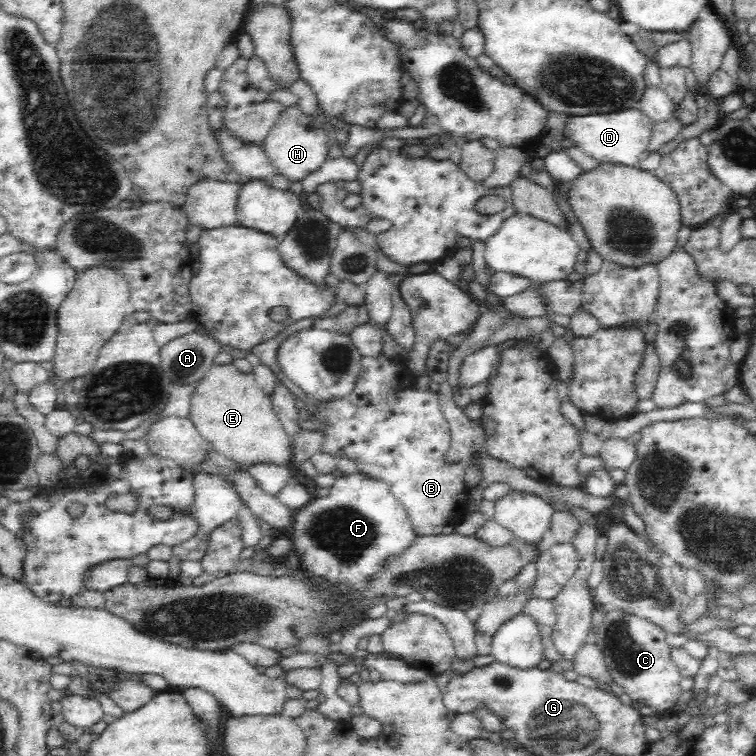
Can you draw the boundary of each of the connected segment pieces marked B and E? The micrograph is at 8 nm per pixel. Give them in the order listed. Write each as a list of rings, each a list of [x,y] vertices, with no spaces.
[[[380,351],[375,357],[374,355],[361,355],[359,358],[359,373],[358,382],[354,383],[354,388],[350,391],[350,394],[342,396],[342,398],[332,398],[332,400],[318,401],[314,408],[309,408],[309,412],[312,415],[312,422],[320,422],[322,424],[322,444],[320,444],[320,451],[326,453],[337,460],[340,458],[348,458],[356,464],[358,473],[366,474],[370,478],[381,480],[388,485],[390,492],[408,509],[413,520],[414,529],[420,536],[433,536],[440,534],[453,534],[454,529],[460,524],[460,520],[468,514],[467,507],[469,504],[469,488],[464,484],[465,471],[470,467],[470,463],[466,461],[458,462],[455,464],[448,464],[444,462],[444,454],[448,452],[450,448],[450,440],[452,440],[449,423],[446,421],[444,414],[441,410],[441,402],[439,401],[439,395],[432,390],[418,390],[416,388],[417,376],[412,373],[408,368],[408,356],[397,358],[388,358],[386,354]]]
[[[232,363],[208,370],[192,398],[188,418],[214,451],[238,466],[287,466],[293,461],[292,440],[274,413],[272,400],[255,382],[252,372],[243,373]]]

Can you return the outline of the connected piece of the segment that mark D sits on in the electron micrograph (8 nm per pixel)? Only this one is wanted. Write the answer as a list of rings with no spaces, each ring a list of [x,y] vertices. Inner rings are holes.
[[[628,107],[620,110],[594,111],[590,114],[570,115],[564,135],[568,136],[573,144],[584,154],[596,158],[598,162],[614,161],[628,166],[638,165],[639,157],[644,154],[651,133],[652,119],[648,118],[639,108]]]

